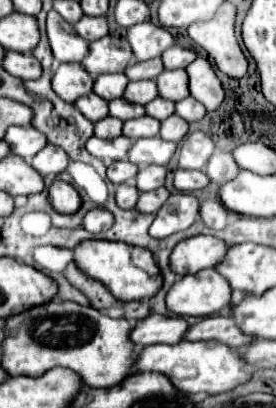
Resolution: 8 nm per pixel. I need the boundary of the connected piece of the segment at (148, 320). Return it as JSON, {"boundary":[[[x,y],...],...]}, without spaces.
{"boundary":[[[149,315],[141,321],[137,321],[137,325],[131,329],[129,339],[141,349],[147,345],[155,345],[155,343],[167,343],[167,345],[175,345],[181,341],[183,333],[187,331],[187,321],[179,319],[179,317],[167,317],[167,315]]]}

